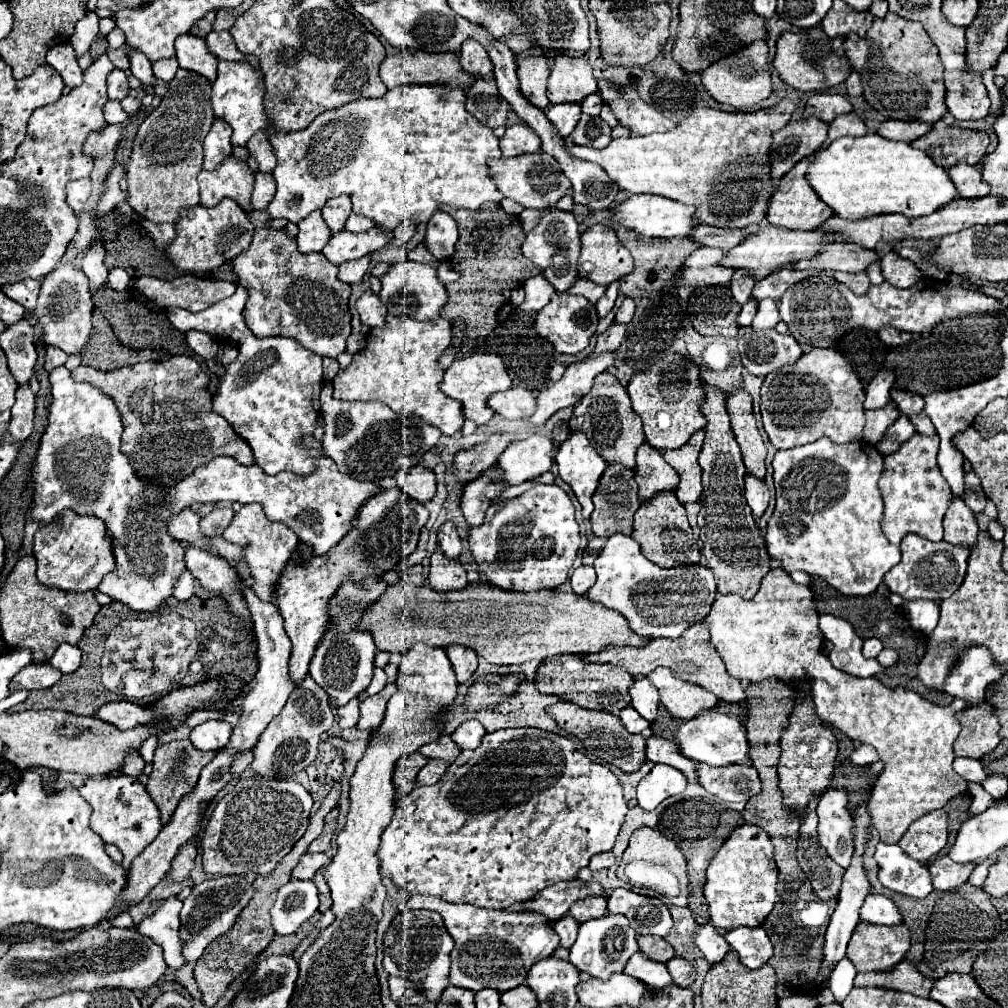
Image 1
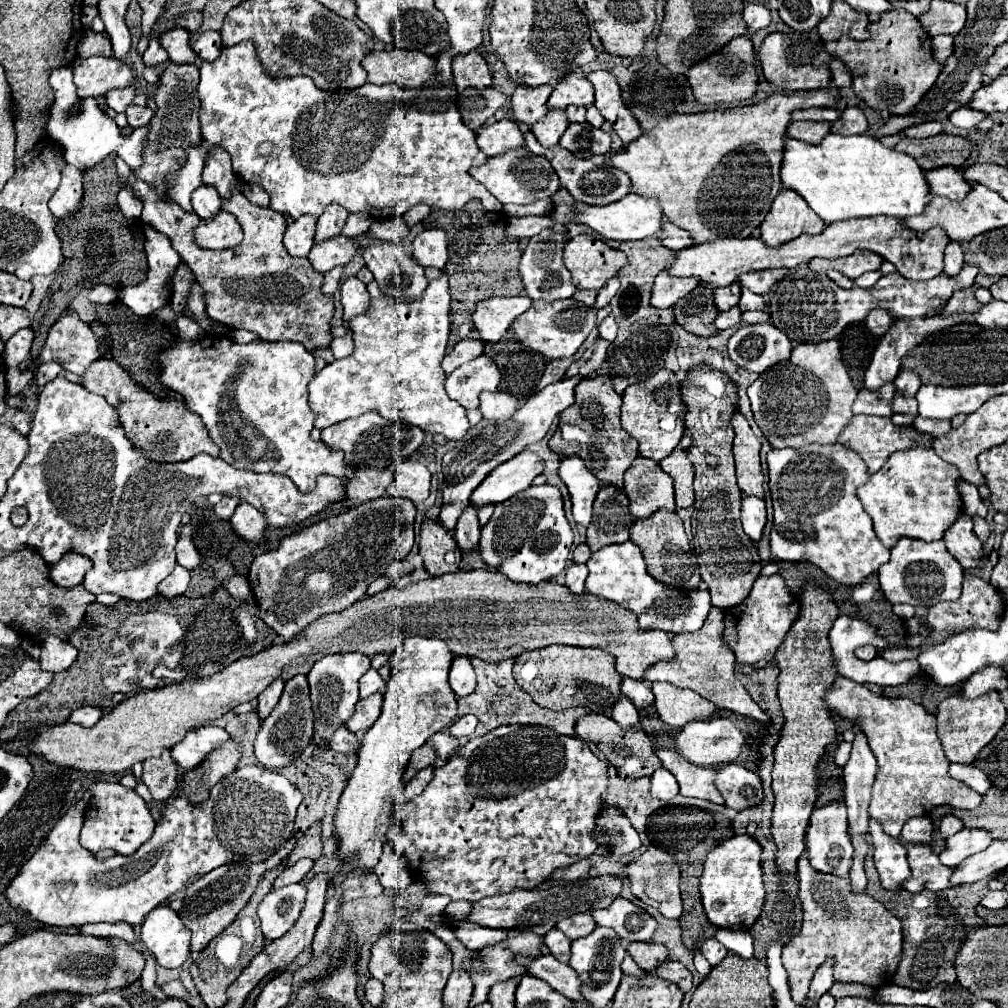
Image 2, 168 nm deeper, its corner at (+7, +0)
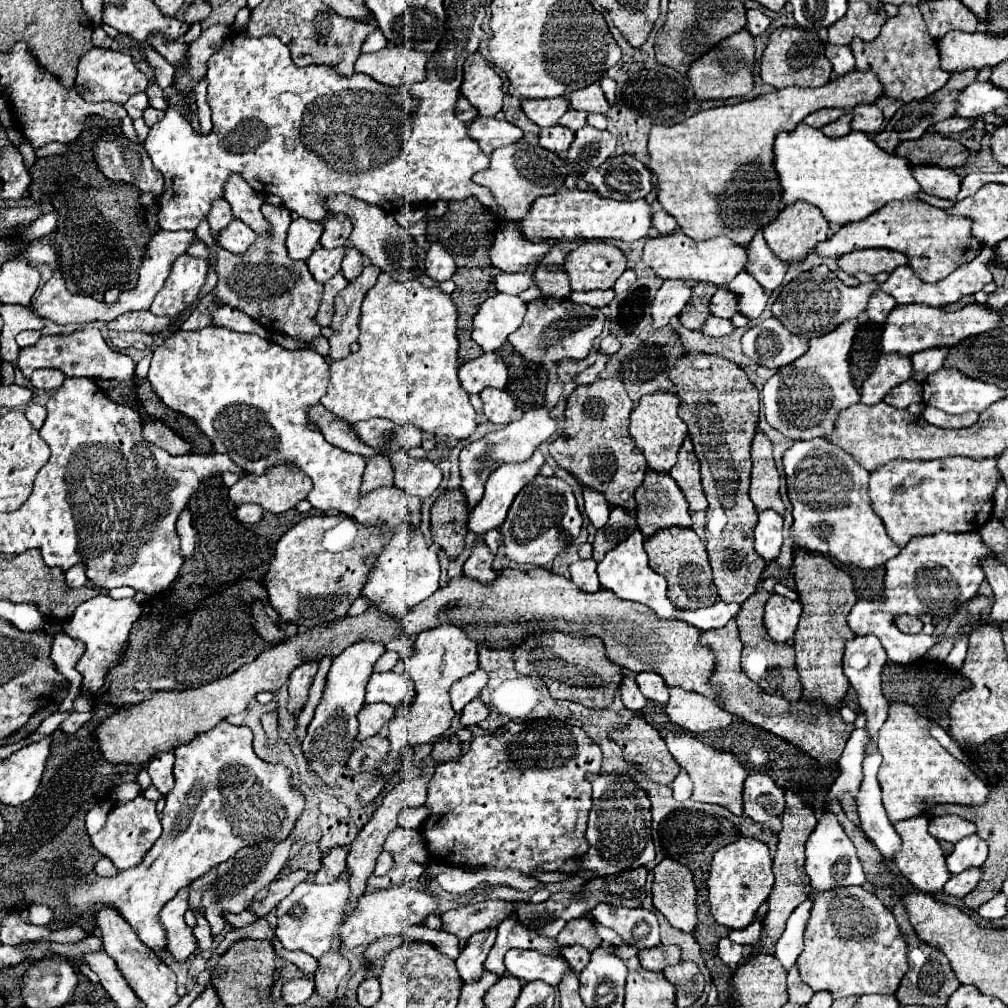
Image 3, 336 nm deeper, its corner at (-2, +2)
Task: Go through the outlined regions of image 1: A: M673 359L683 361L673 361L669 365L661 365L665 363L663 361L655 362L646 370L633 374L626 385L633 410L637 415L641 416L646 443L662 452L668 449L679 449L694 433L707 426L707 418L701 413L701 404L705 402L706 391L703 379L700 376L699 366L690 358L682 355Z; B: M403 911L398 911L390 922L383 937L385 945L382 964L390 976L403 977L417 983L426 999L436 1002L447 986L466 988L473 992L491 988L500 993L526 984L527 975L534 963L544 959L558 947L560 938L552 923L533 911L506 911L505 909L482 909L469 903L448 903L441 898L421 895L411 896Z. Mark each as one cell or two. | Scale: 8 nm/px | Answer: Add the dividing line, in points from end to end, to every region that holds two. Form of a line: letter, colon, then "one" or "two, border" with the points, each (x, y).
A: one
B: two, border (407, 908), (428, 908), (441, 916), (446, 931), (453, 939), (449, 953), (449, 984)

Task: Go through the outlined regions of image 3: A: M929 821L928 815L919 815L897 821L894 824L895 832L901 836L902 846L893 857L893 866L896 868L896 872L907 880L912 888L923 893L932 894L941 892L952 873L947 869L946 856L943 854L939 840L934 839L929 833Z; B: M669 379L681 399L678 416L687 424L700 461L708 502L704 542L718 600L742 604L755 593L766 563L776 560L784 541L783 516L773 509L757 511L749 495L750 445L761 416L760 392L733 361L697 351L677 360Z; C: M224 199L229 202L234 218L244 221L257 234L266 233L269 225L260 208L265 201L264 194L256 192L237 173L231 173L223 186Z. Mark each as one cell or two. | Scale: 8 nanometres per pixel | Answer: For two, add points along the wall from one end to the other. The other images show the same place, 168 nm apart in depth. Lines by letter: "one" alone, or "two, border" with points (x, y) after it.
A: one
B: two, border (758, 511), (753, 529), (753, 547), (767, 562)
C: one

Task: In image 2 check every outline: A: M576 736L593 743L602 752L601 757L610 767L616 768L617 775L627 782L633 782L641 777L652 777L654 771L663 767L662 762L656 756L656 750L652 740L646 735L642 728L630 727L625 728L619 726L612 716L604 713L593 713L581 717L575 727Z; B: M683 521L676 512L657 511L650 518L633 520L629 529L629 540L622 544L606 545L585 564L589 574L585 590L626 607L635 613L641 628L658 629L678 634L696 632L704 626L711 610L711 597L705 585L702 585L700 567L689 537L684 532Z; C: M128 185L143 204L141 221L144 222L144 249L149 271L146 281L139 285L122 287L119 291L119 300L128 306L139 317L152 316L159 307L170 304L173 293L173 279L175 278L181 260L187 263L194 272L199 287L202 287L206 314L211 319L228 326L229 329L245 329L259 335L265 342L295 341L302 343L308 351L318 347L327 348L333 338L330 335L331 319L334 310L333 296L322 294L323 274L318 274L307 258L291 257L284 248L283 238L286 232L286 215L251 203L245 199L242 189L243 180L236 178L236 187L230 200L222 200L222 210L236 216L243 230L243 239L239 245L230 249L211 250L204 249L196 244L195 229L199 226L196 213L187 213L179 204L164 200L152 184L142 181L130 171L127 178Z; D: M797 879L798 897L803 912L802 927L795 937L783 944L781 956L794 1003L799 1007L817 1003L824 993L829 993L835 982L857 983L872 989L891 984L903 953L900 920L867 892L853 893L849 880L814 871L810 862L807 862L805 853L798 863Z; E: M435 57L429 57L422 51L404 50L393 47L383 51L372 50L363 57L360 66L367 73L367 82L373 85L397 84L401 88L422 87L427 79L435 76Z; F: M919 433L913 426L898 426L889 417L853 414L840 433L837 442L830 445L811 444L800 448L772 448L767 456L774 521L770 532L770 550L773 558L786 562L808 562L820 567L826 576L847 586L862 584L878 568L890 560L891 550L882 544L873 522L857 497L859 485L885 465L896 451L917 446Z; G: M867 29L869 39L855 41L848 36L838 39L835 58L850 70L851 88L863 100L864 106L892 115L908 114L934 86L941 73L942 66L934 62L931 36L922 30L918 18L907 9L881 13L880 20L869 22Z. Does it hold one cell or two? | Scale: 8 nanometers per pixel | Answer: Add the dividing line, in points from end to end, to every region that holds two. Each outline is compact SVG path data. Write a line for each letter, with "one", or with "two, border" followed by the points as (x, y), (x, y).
A: one
B: two, border (629, 540), (641, 552), (648, 573), (663, 585), (672, 589), (694, 590), (701, 584)
C: two, border (145, 224), (148, 223), (156, 230), (165, 234), (181, 259)
D: two, border (835, 981), (831, 962), (825, 961), (810, 981), (806, 996), (808, 1002)
E: one
F: two, border (836, 442), (839, 442), (855, 453), (871, 473)
G: one

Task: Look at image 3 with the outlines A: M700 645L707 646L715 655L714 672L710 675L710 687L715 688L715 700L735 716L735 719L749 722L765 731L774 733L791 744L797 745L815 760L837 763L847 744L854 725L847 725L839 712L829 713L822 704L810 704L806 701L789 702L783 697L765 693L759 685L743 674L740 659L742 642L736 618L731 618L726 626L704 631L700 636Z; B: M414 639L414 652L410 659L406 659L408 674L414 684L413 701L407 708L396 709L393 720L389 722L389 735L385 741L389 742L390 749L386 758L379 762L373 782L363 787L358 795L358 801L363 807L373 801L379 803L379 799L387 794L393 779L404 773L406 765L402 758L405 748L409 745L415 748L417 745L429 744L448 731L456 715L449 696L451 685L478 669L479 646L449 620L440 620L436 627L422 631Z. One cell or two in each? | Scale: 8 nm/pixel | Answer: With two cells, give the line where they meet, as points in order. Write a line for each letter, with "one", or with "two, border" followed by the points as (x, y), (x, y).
A: one
B: one

